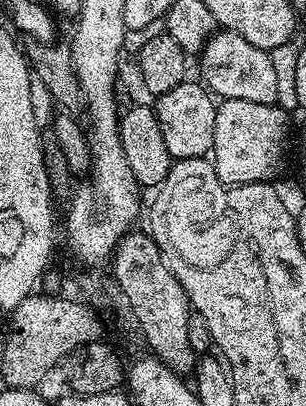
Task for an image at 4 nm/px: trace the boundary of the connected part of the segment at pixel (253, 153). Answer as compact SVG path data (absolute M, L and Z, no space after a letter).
M223 99L215 119L212 158L214 169L225 185L246 185L272 178L281 163L287 141L286 113L279 105L250 103L246 100Z

